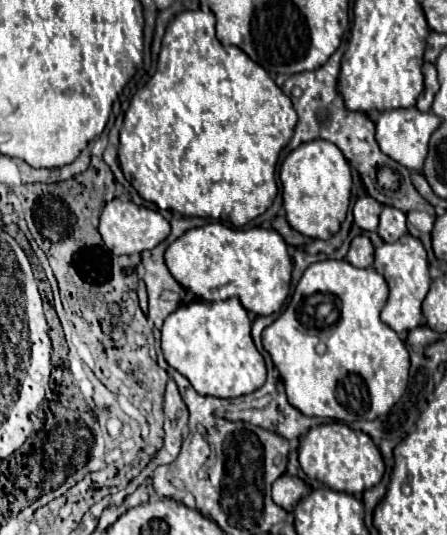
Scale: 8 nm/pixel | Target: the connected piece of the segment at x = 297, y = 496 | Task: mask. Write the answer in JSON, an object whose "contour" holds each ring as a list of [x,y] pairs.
{"contour":[[[281,475],[275,483],[273,483],[273,501],[283,507],[285,511],[293,511],[295,505],[305,499],[309,495],[309,487],[305,485],[303,479],[299,477],[289,477],[289,475]]]}

